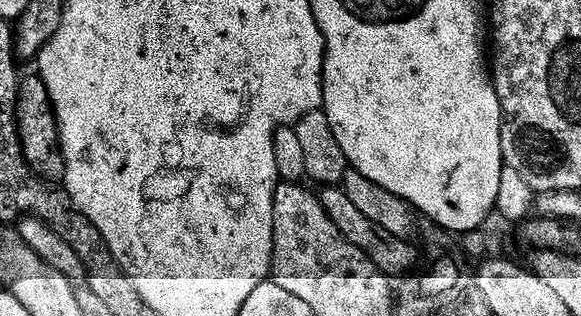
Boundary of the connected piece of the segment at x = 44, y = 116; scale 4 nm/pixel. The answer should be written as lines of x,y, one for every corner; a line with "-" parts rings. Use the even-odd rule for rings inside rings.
38,76
25,77
20,84
20,95
16,101
16,123
20,129
20,162
24,162
24,170
28,170
28,182
40,182
44,190
52,190
52,194
60,194
68,206
72,206
72,214
80,214
88,226
95,226
94,219
87,210
76,202
72,194
69,174
71,166
68,160
68,149
60,140
60,121
56,119
56,110
48,95
46,84

